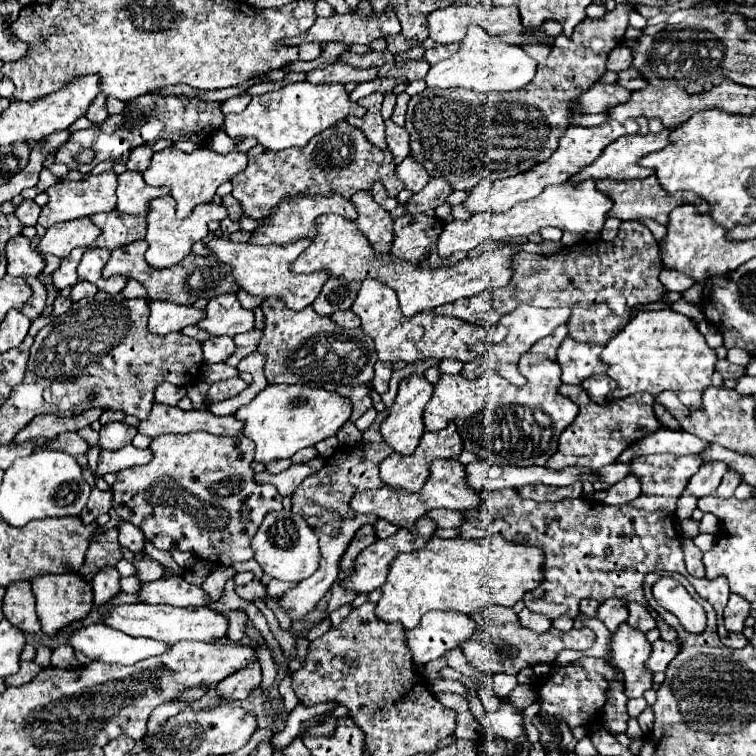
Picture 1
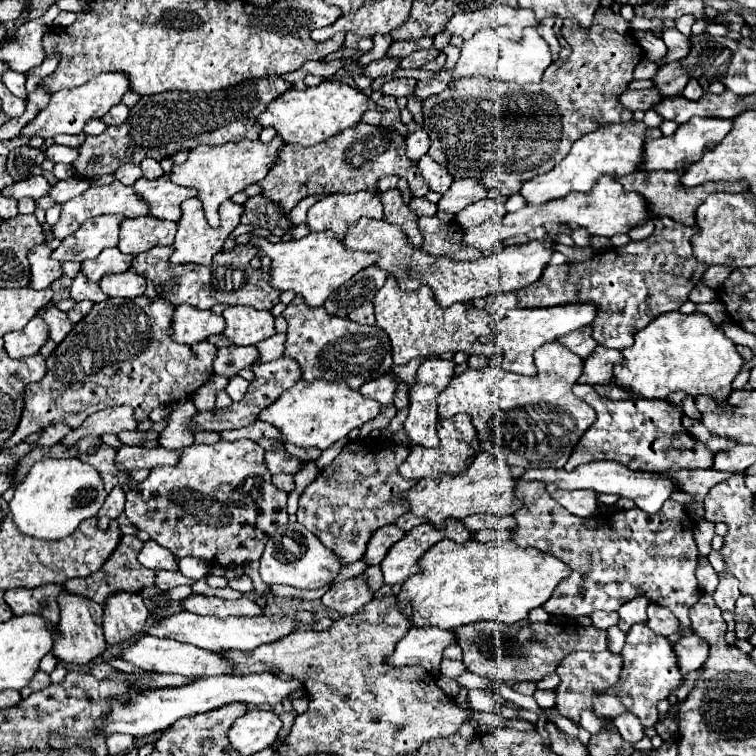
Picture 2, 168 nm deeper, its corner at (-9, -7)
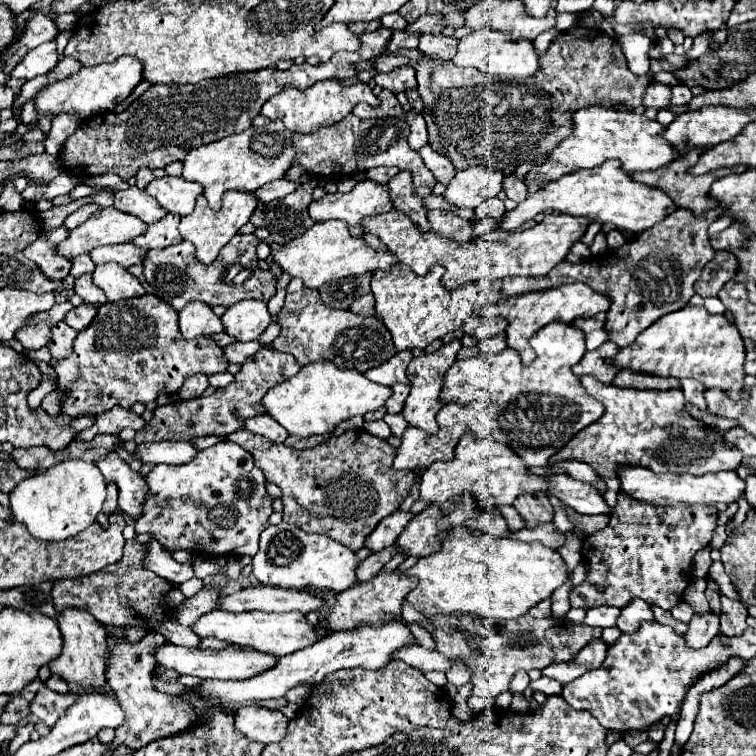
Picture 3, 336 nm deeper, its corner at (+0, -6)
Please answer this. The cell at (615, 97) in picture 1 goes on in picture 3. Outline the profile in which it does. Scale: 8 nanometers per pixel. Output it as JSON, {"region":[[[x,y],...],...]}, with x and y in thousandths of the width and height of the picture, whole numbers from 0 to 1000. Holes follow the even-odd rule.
{"region":[[[861,110],[856,115],[856,123],[851,126],[851,142],[885,142],[888,139],[888,118],[885,112],[874,112],[874,110]]]}

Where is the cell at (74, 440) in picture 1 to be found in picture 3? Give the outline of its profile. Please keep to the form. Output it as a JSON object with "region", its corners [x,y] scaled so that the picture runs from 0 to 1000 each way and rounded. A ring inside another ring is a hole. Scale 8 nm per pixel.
{"region":[[[152,597],[144,599],[136,610],[128,610],[142,639],[152,639],[157,644],[157,671],[173,684],[184,684],[187,663],[194,652],[192,634],[176,623]]]}

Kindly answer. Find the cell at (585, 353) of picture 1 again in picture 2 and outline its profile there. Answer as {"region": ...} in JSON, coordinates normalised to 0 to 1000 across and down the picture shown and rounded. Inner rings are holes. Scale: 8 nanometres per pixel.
{"region":[[[788,458],[788,463],[772,476],[772,489],[765,500],[767,508],[807,508],[812,481],[823,479],[823,466]]]}

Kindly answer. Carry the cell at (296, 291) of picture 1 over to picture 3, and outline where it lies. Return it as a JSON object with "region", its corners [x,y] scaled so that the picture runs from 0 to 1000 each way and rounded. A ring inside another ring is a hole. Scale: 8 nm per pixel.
{"region":[[[427,292],[417,295],[411,303],[401,308],[401,313],[393,313],[377,324],[358,321],[358,340],[361,345],[374,356],[382,366],[401,369],[403,380],[422,382],[430,374],[462,366],[462,364],[478,364],[483,358],[496,356],[515,356],[525,348],[525,343],[517,335],[496,332],[491,329],[478,313],[464,313],[456,292]]]}

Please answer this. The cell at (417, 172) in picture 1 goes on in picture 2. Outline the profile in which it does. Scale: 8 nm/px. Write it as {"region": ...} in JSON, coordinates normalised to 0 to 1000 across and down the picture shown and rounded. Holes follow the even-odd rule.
{"region":[[[561,204],[553,212],[553,222],[558,228],[558,233],[563,235],[563,241],[569,243],[569,251],[574,254],[590,254],[595,249],[595,243],[601,241],[601,235],[593,230],[590,222],[585,222],[577,212],[571,212],[566,204]]]}

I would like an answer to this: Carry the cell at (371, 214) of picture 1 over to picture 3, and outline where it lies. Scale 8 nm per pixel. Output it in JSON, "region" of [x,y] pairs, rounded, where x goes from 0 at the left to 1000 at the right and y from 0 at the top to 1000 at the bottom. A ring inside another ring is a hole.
{"region":[[[538,226],[525,229],[515,242],[515,261],[520,269],[520,276],[536,282],[552,300],[554,306],[567,306],[567,292],[565,292],[565,276],[557,269],[557,261],[549,258],[544,231]]]}

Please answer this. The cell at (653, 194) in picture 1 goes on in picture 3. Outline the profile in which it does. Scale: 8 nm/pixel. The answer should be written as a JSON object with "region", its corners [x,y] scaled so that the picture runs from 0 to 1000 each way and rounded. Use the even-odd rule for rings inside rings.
{"region":[[[919,197],[911,205],[896,208],[893,213],[888,213],[885,218],[869,224],[869,226],[835,229],[835,237],[845,239],[851,245],[877,250],[898,276],[911,276],[914,282],[933,282],[946,271],[935,261],[940,242],[970,229],[970,224],[946,224],[943,229],[927,231],[927,234],[909,231],[906,224],[911,224],[911,218],[922,216],[925,205],[927,205],[927,200]]]}

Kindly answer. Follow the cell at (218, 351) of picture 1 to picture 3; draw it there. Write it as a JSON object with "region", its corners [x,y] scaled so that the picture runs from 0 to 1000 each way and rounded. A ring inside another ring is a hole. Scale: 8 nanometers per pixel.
{"region":[[[329,451],[329,454],[308,454],[308,456],[303,456],[303,459],[298,459],[295,462],[295,467],[298,467],[298,475],[303,478],[303,480],[324,480],[324,475],[327,472],[332,472],[332,470],[337,470],[343,462],[348,462],[348,456],[343,454],[343,451]]]}

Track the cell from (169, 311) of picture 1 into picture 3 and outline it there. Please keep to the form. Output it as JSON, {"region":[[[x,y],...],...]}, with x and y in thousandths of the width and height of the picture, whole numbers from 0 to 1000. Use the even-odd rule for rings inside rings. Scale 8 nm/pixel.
{"region":[[[250,401],[237,411],[237,435],[239,443],[250,451],[263,443],[295,440],[292,419],[287,419],[271,401]]]}

